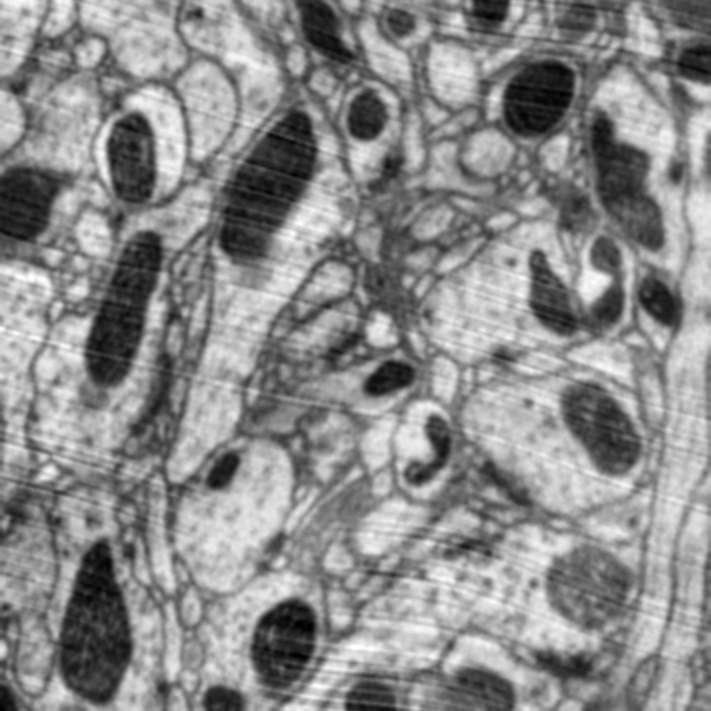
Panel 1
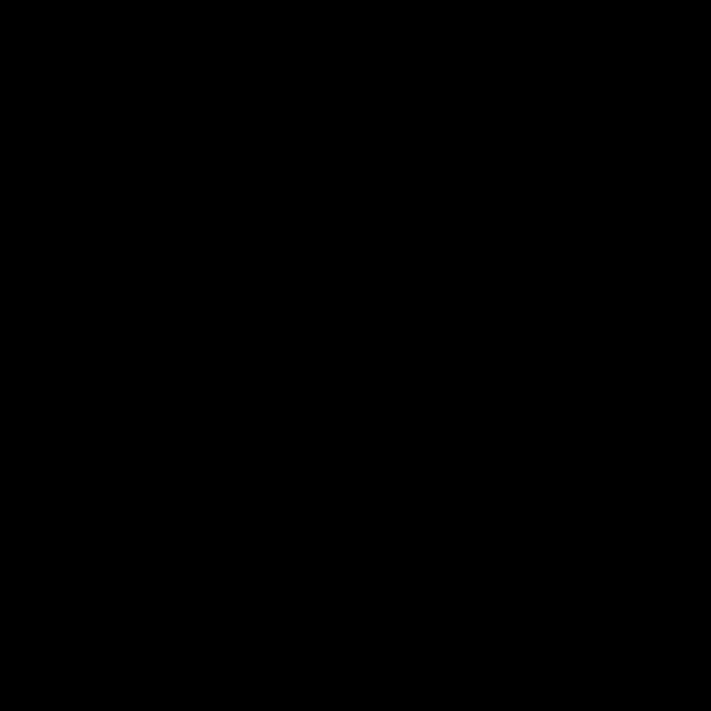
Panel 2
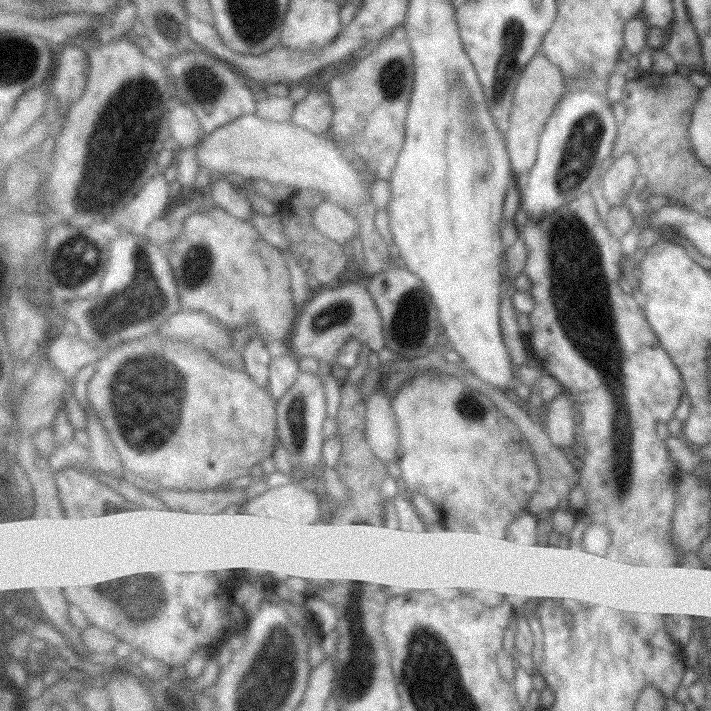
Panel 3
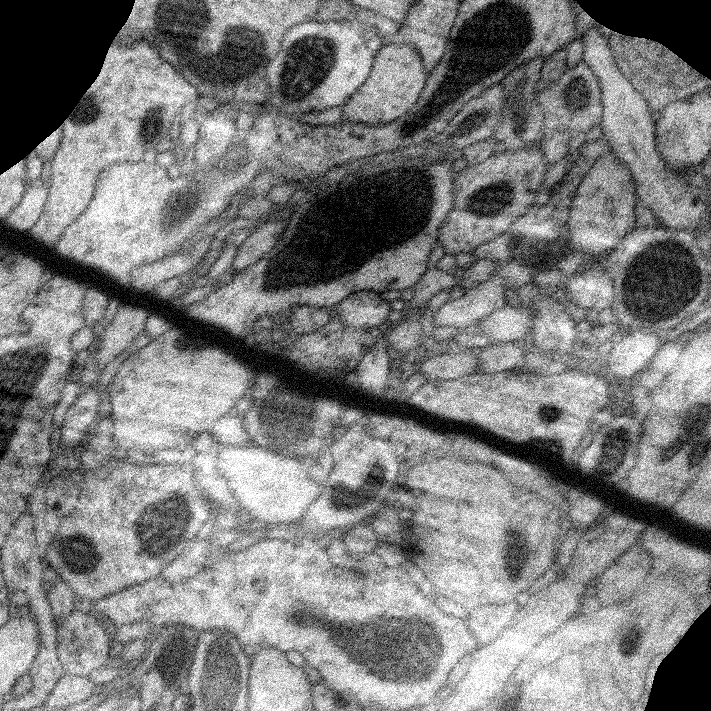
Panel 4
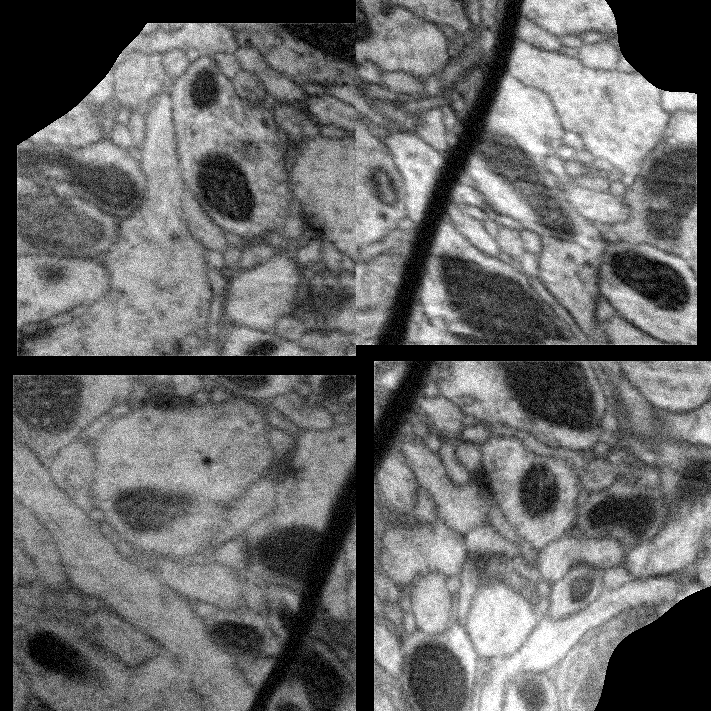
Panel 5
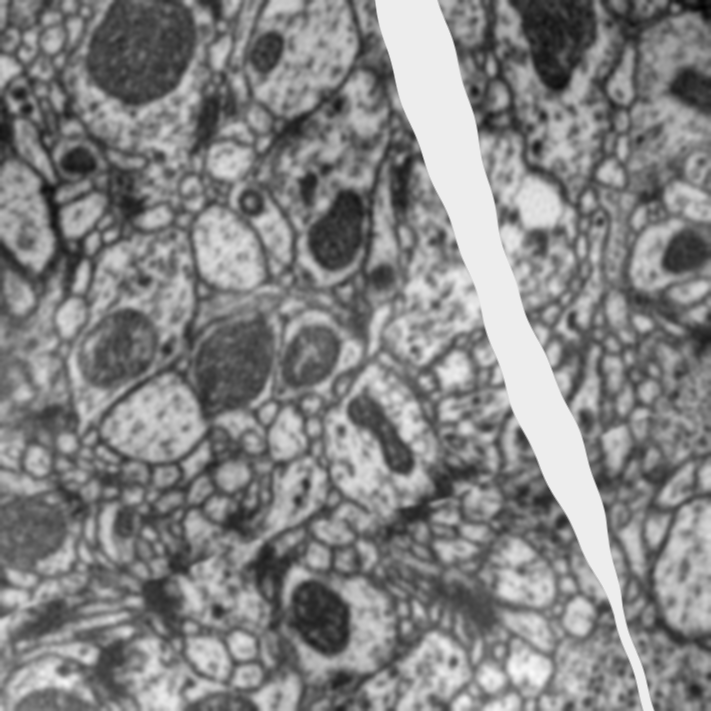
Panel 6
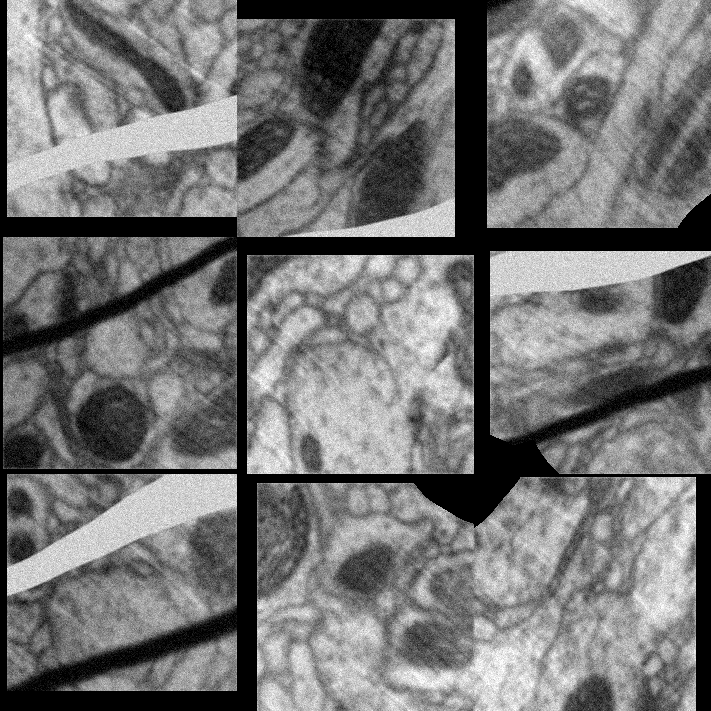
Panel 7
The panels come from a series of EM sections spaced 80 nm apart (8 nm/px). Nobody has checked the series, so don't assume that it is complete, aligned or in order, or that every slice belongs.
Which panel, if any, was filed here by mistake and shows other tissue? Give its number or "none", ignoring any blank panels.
6

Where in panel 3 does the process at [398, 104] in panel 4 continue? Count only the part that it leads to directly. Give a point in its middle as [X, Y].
[541, 87]

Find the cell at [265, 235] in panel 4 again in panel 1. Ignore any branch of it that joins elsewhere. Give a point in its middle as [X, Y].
[195, 326]

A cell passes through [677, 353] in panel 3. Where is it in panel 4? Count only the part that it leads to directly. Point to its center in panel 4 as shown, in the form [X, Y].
[110, 107]

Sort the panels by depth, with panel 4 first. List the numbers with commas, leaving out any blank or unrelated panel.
4, 5, 1, 7, 3

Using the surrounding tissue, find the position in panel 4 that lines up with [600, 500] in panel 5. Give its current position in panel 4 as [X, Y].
[504, 129]

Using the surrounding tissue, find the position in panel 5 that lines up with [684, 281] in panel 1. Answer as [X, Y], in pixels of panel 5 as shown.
[252, 675]

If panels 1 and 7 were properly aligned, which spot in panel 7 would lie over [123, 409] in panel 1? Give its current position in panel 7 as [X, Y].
[621, 686]

